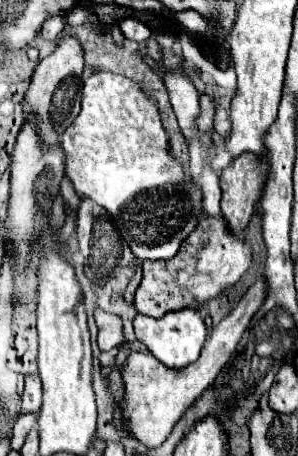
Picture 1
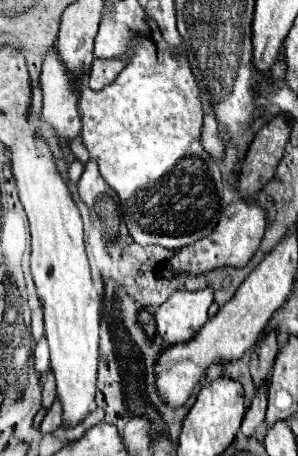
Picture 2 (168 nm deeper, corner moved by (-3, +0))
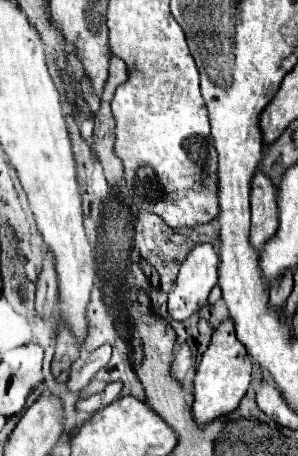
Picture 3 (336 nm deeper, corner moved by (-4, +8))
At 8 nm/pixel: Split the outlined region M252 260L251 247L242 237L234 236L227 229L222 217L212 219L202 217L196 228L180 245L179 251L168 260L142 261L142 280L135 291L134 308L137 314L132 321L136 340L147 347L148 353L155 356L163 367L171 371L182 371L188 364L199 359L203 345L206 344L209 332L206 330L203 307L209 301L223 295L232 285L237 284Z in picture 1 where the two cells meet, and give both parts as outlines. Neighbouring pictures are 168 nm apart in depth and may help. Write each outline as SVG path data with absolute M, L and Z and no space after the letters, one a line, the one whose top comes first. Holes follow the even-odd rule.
M202 217L196 228L180 245L179 251L168 260L144 260L142 261L142 280L135 291L134 308L137 313L142 313L153 318L162 318L168 313L184 308L195 308L203 310L209 301L223 295L232 285L237 284L247 269L250 268L252 260L251 247L242 237L234 236L227 229L222 217L212 219Z
M184 308L163 316L153 318L142 313L137 313L132 321L136 340L147 347L148 353L155 356L163 367L171 371L182 371L188 364L199 359L203 345L206 344L209 332L206 330L204 312L195 308Z

